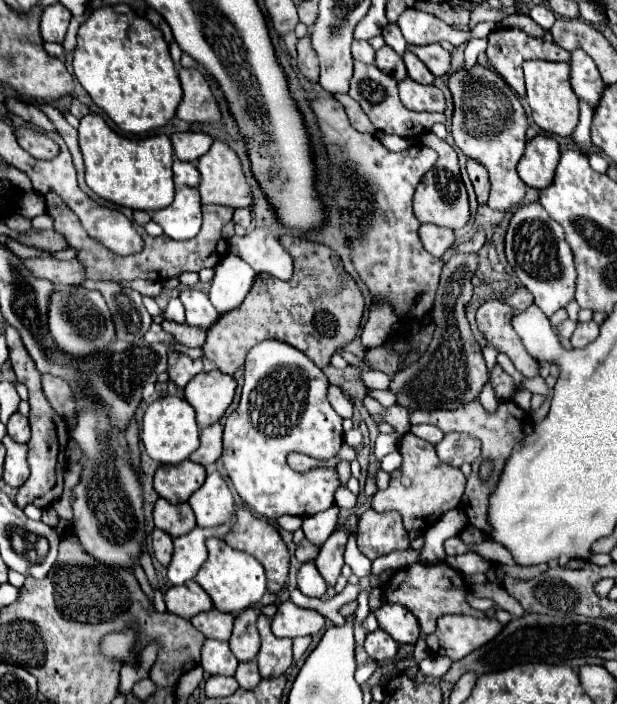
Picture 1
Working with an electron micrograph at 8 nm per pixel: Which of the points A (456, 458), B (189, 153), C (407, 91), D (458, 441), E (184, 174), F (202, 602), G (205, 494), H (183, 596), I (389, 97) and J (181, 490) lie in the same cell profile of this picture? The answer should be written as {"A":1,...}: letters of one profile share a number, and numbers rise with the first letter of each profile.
{"A":1,"B":2,"C":3,"D":1,"E":4,"F":5,"G":6,"H":5,"I":7,"J":8}

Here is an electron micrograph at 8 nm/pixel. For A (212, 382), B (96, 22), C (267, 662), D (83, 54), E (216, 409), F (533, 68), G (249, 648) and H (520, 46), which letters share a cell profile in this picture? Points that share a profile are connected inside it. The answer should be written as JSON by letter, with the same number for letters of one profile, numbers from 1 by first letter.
{"A":1,"B":2,"C":3,"D":2,"E":1,"F":4,"G":5,"H":6}

